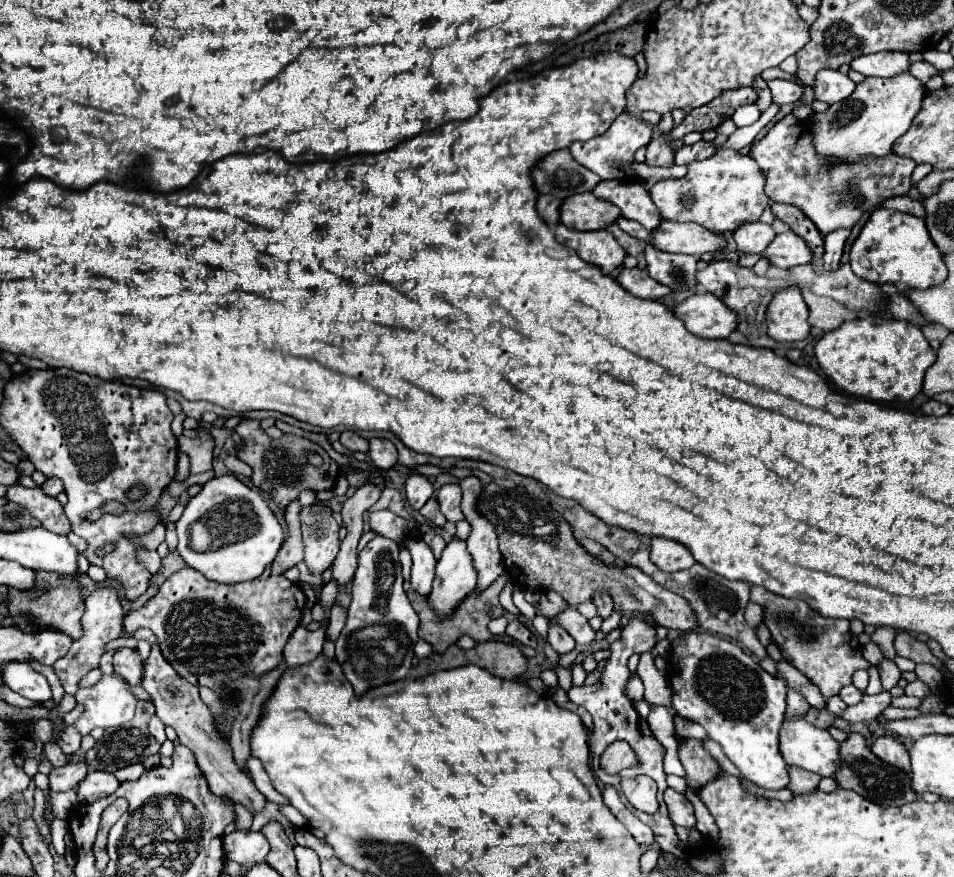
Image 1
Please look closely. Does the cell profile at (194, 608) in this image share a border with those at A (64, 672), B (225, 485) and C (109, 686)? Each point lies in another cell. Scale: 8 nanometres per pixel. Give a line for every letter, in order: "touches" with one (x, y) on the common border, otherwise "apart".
A: touches (123, 625)
B: touches (216, 580)
C: apart

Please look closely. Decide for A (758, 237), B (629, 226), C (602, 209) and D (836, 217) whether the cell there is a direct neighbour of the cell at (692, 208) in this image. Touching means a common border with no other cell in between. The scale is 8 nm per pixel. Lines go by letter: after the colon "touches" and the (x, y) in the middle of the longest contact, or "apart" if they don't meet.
A: touches (745, 222)
B: apart
C: apart
D: touches (764, 175)

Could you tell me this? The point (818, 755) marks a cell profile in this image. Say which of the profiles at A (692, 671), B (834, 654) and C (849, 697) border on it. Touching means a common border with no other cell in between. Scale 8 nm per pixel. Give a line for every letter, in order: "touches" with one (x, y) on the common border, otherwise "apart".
A: touches (779, 747)
B: apart
C: apart

